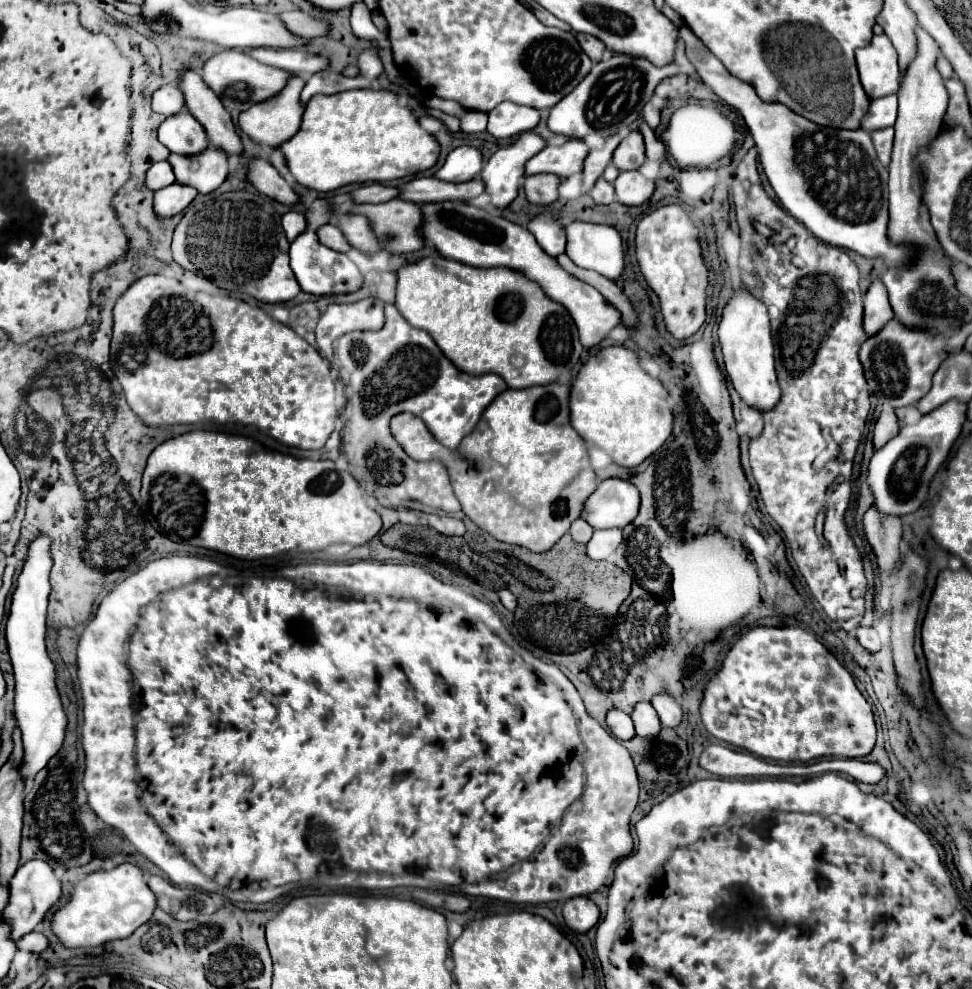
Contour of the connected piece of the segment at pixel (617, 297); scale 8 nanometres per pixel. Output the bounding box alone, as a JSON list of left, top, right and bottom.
[557,253,637,327]

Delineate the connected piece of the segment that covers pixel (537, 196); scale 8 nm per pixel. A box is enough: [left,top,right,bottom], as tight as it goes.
[523,175,559,205]

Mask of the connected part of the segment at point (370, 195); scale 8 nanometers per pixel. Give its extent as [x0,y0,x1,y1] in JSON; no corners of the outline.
[349,183,399,205]

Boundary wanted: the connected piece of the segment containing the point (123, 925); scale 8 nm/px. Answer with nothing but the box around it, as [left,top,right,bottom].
[51,863,155,949]

